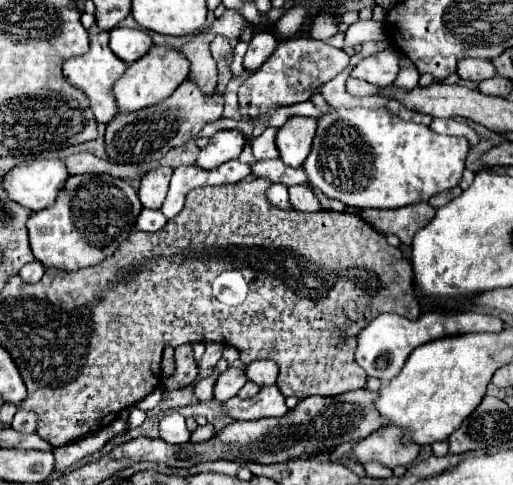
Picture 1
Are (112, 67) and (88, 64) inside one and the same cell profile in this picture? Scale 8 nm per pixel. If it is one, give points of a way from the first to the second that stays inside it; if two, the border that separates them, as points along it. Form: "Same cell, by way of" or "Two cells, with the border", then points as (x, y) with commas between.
Same cell, by way of (100, 65)

